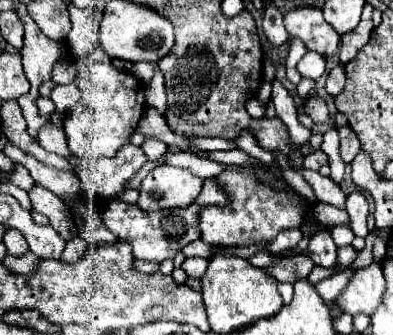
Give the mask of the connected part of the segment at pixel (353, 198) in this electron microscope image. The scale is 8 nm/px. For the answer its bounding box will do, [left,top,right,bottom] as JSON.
[345,193,369,237]

